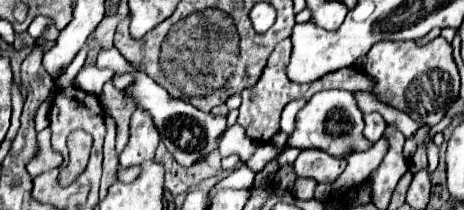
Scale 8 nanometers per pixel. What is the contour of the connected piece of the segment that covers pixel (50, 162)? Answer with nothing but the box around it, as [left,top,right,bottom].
[25,128,63,178]

